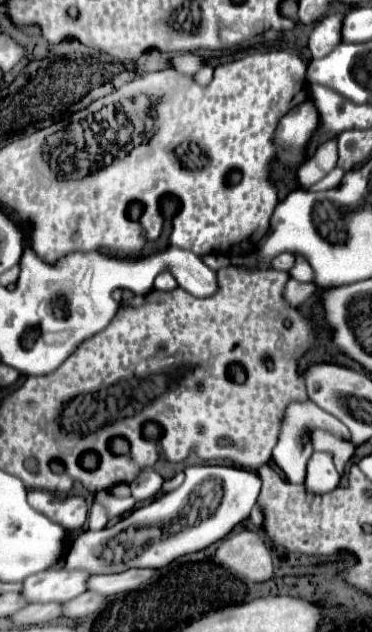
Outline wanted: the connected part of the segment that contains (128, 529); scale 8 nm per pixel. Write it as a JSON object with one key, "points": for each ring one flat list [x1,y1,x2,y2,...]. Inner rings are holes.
{"points":[[188,466,184,474,186,480,178,490,168,492,142,508,134,508,136,500,132,496,118,498,104,491,94,494,94,502,104,506,108,518,120,520,104,530,86,530,74,536,64,568,86,570,90,574,114,574,128,568,164,568,174,558,198,552,218,542,238,522,248,518,262,486,254,472,228,466],[134,536,138,536,138,544,134,544],[116,546,120,546,120,550,116,550]]}

